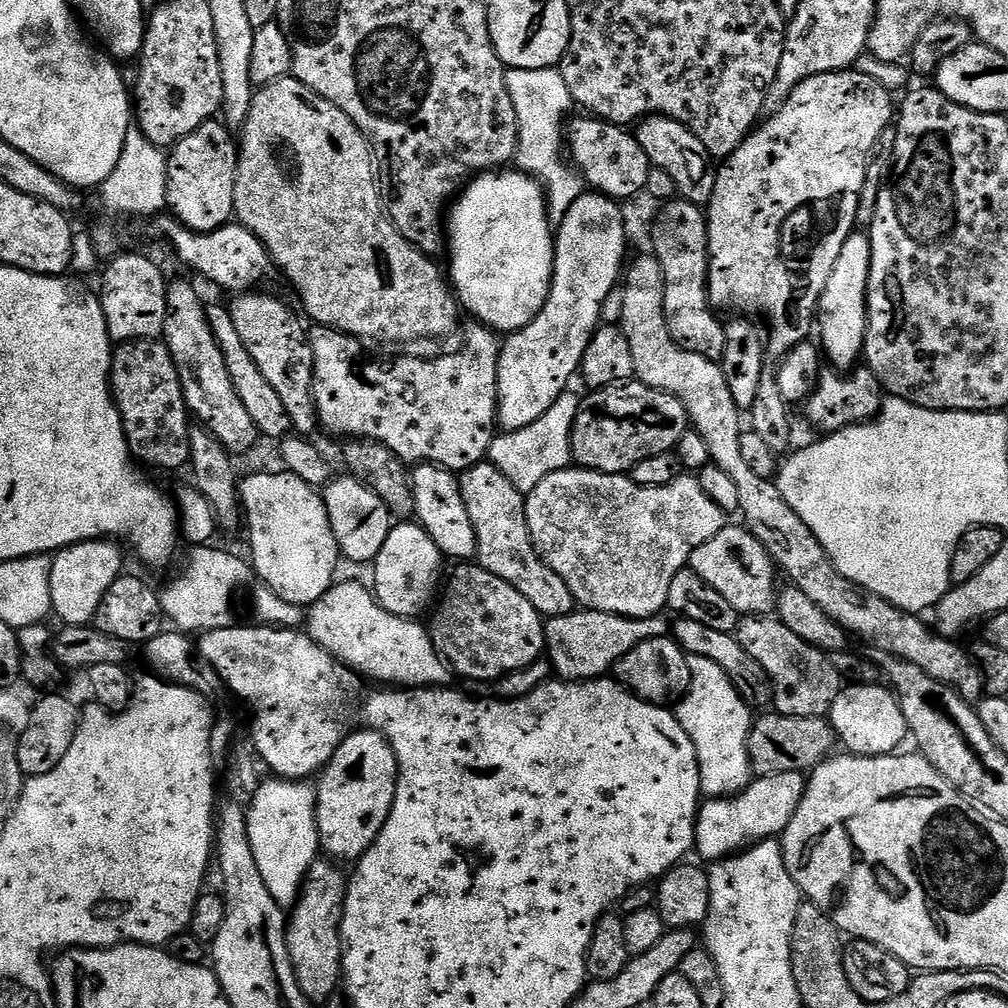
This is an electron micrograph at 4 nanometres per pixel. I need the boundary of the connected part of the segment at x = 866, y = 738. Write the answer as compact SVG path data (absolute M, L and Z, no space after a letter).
M852 684L845 687L834 699L830 711L833 733L845 744L847 751L854 756L886 756L897 751L896 748L910 733L906 718L900 709L900 702L887 687L875 684Z

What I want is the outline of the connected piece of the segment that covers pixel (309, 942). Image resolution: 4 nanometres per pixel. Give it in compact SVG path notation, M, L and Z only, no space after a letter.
M318 858L310 866L300 885L296 904L286 920L288 953L294 974L304 997L313 1005L324 1006L342 984L344 946L340 943L340 923L344 917L344 899L348 893L348 876L340 873L328 858Z

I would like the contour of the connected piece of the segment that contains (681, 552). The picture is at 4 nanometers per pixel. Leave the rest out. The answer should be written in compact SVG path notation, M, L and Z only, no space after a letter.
M569 466L560 472L542 478L542 482L538 482L538 486L534 486L534 490L527 493L524 505L526 506L528 529L532 535L532 545L536 547L541 558L556 571L558 578L562 578L562 582L566 582L566 586L570 586L577 605L593 612L609 612L619 616L629 616L635 620L661 615L667 609L670 582L674 582L674 574L689 567L694 550L698 550L698 546L702 546L702 542L710 542L710 538L714 538L714 534L718 534L718 530L726 527L726 513L718 506L714 506L714 502L710 502L710 498L706 498L699 479L692 474L682 474L677 480L666 486L647 488L635 484L631 475L628 474L611 476L605 472L592 472L588 468Z

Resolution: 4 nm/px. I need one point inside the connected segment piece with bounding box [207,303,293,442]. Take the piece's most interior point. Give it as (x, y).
(268, 412)

